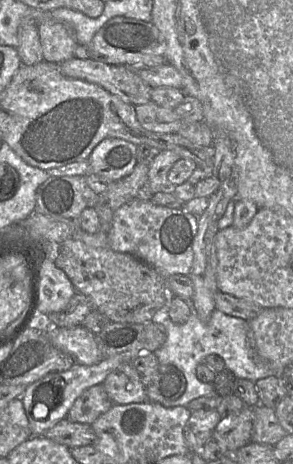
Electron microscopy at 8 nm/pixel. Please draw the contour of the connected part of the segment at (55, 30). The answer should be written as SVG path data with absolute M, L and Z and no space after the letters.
M47 20L37 25L43 60L60 64L74 58L78 43L72 29L57 20Z

